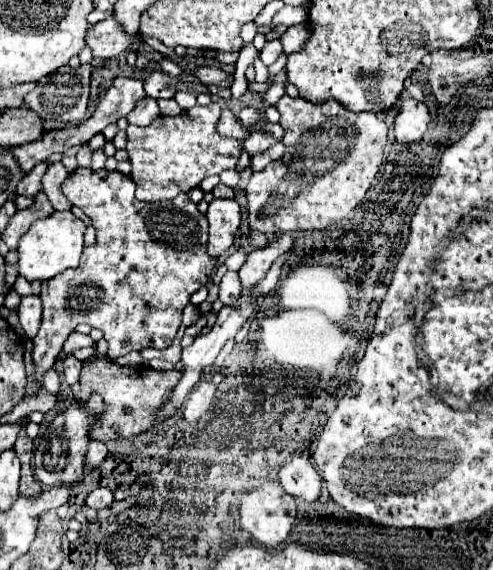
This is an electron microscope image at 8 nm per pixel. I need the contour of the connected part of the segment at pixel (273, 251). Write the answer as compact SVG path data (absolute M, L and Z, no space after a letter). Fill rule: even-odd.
M281 236L277 240L273 240L271 244L267 244L265 248L259 248L259 250L253 250L249 256L247 256L247 262L241 266L239 270L239 278L241 278L241 286L243 288L251 288L255 286L261 278L265 278L267 270L271 268L271 264L283 254L287 252L291 246L293 246L293 238L291 236Z

